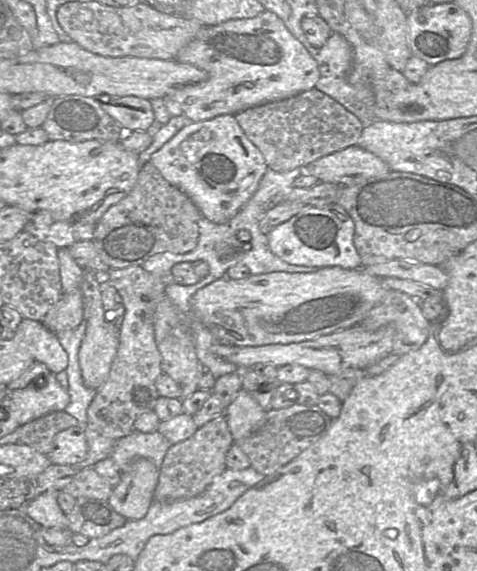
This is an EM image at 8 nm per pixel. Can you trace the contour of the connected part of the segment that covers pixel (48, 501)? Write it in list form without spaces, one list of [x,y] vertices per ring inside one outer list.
[[[49,489],[32,501],[28,501],[24,506],[26,514],[41,527],[68,528],[67,515],[57,501],[58,492],[57,489]]]

